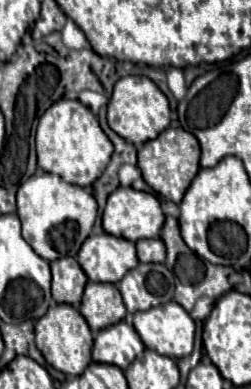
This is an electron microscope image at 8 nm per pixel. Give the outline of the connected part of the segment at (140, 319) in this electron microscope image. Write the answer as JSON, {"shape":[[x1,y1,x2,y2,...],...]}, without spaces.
{"shape":[[175,300,137,312,133,316,133,326,143,344,163,356,177,360,193,352,195,322]]}

